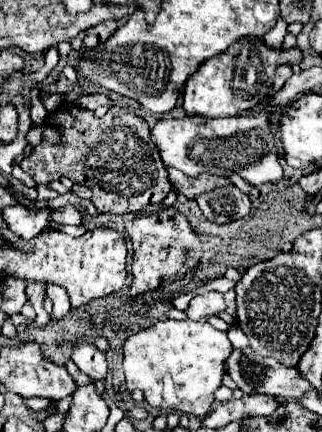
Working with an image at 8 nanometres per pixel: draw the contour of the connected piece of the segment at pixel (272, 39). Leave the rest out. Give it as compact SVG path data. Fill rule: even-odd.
M278 19L278 23L276 23L276 25L274 25L274 27L272 27L264 37L262 37L270 49L278 49L278 47L282 45L284 35L288 33L286 27L288 27L288 25L286 25L282 19Z

